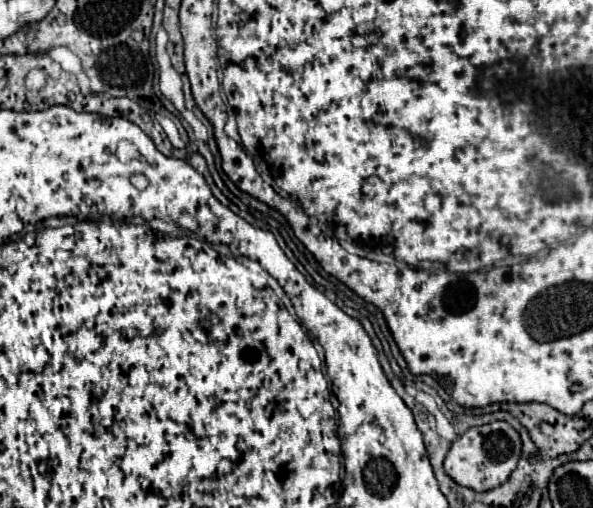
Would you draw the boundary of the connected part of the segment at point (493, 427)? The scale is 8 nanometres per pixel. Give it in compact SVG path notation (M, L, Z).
M494 421L482 427L472 427L466 433L458 435L444 459L444 469L458 485L474 491L490 491L508 481L510 473L516 469L520 453L520 435L506 421Z

